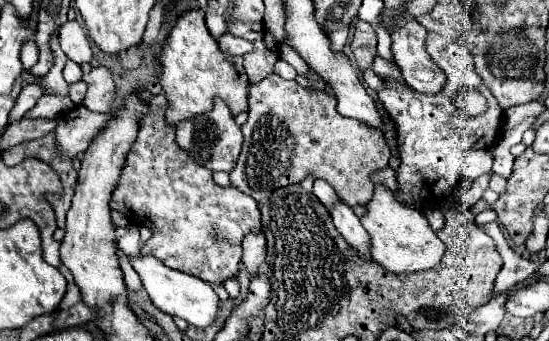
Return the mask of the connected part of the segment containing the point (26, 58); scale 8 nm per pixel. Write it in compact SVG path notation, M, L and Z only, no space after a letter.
M29 40L29 42L23 44L19 58L25 70L29 70L29 68L33 68L33 66L37 64L37 60L39 60L39 50L37 50L37 46L35 46L33 40Z

